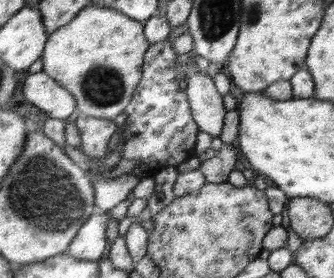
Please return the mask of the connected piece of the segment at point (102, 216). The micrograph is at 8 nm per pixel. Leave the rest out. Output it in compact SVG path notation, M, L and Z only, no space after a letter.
M132 197L126 198L112 210L106 213L95 212L89 220L78 230L66 251L72 258L84 261L100 261L106 250L106 223L108 219L120 221L126 217Z

